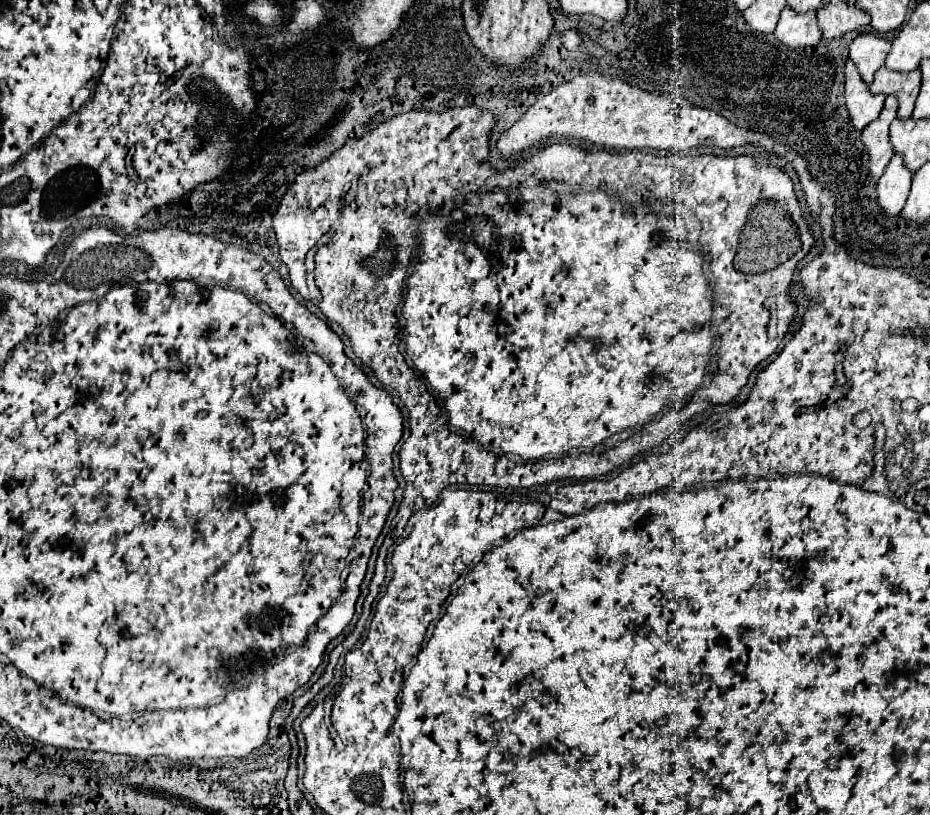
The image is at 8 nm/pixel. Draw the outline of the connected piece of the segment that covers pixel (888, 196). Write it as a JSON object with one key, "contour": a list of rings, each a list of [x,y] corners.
{"contour":[[[894,153],[890,163],[884,169],[884,175],[878,179],[878,205],[886,215],[898,215],[908,199],[912,183],[912,171],[902,165],[902,155]]]}

